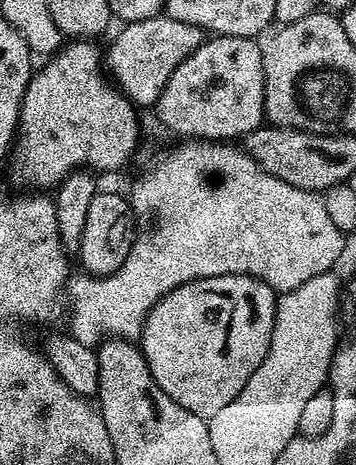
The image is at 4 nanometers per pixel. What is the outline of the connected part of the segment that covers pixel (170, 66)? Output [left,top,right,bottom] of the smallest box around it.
[103,16,203,107]

